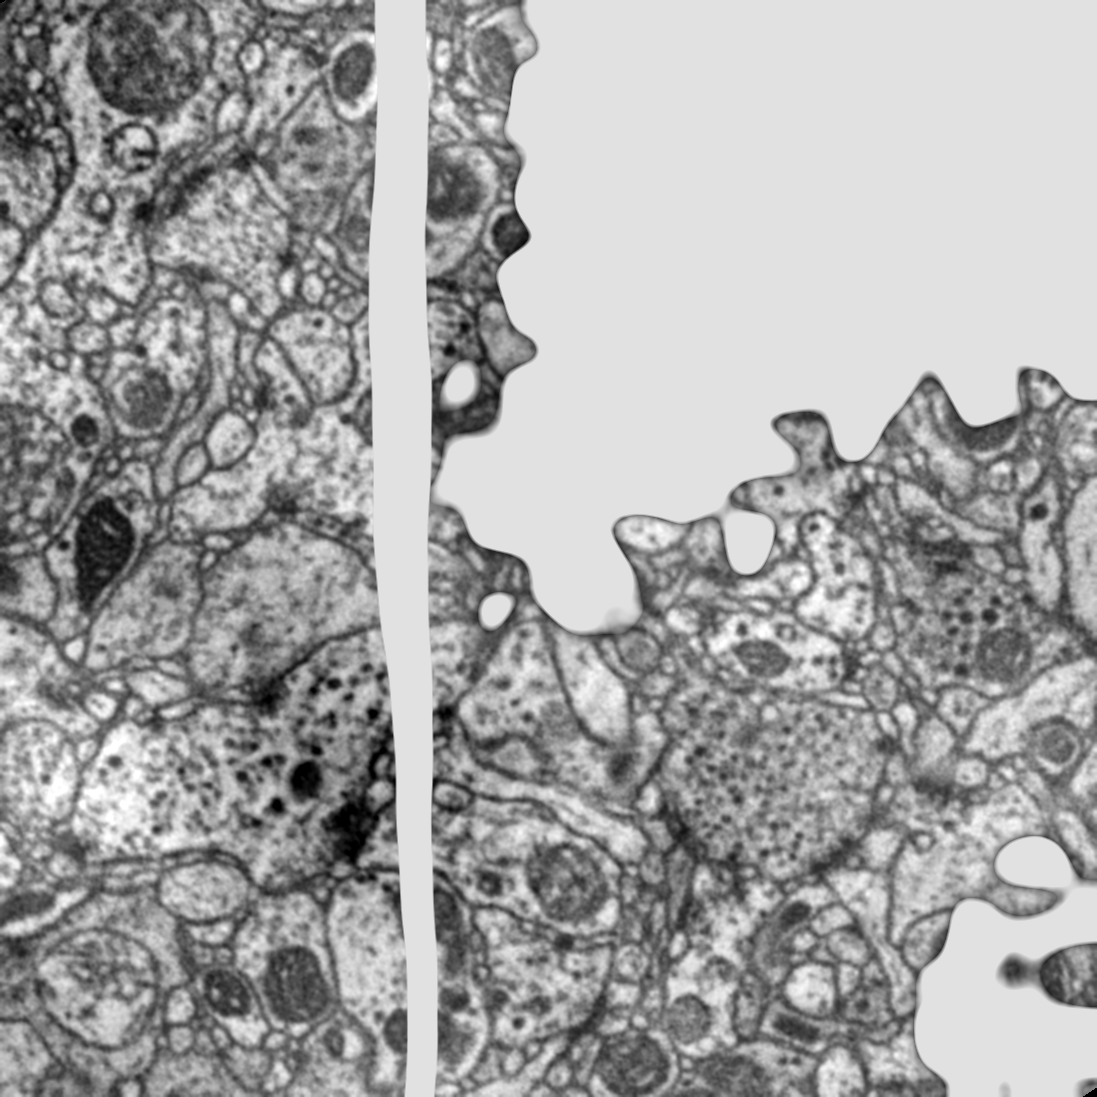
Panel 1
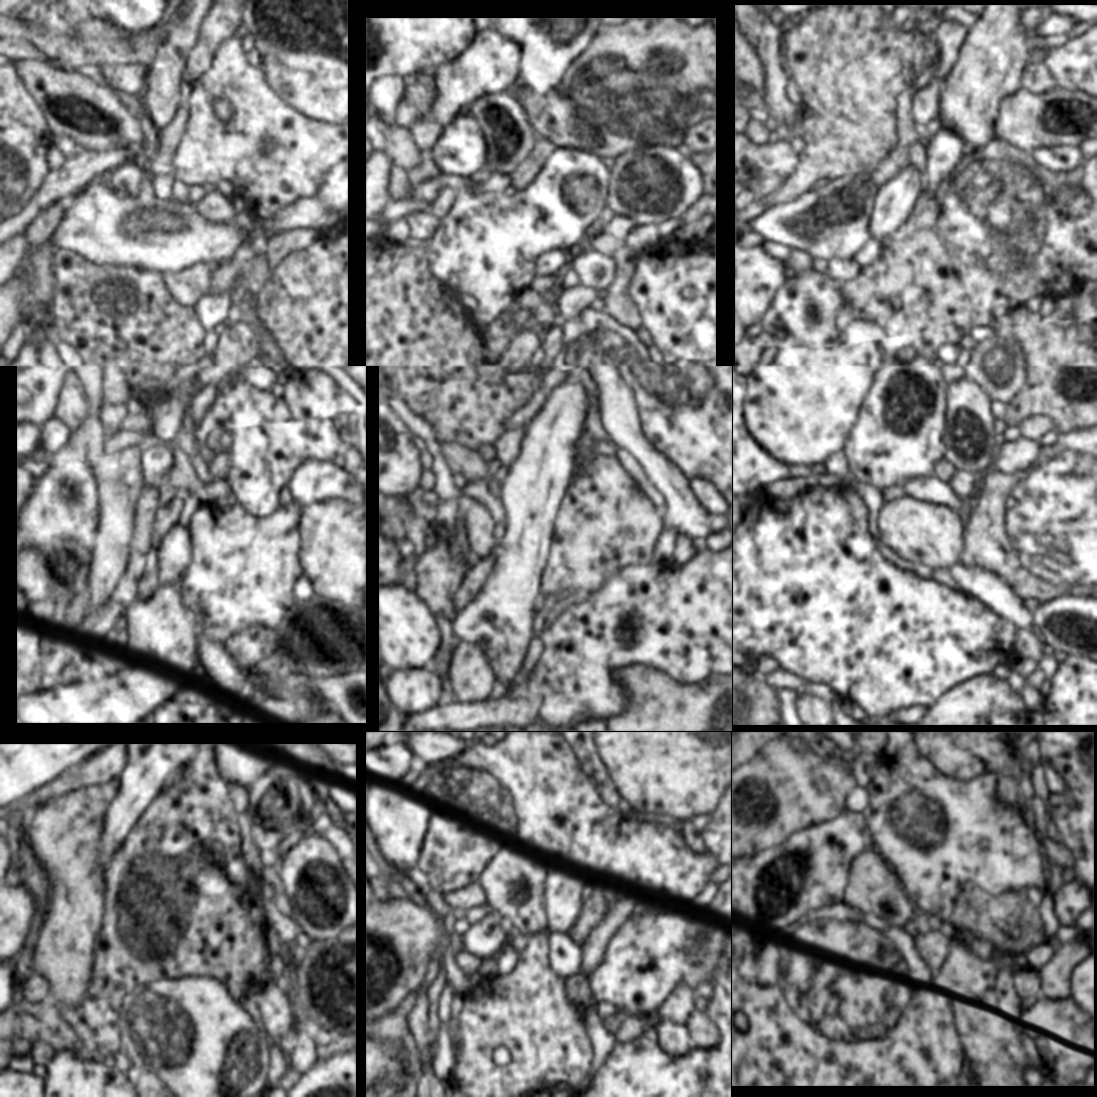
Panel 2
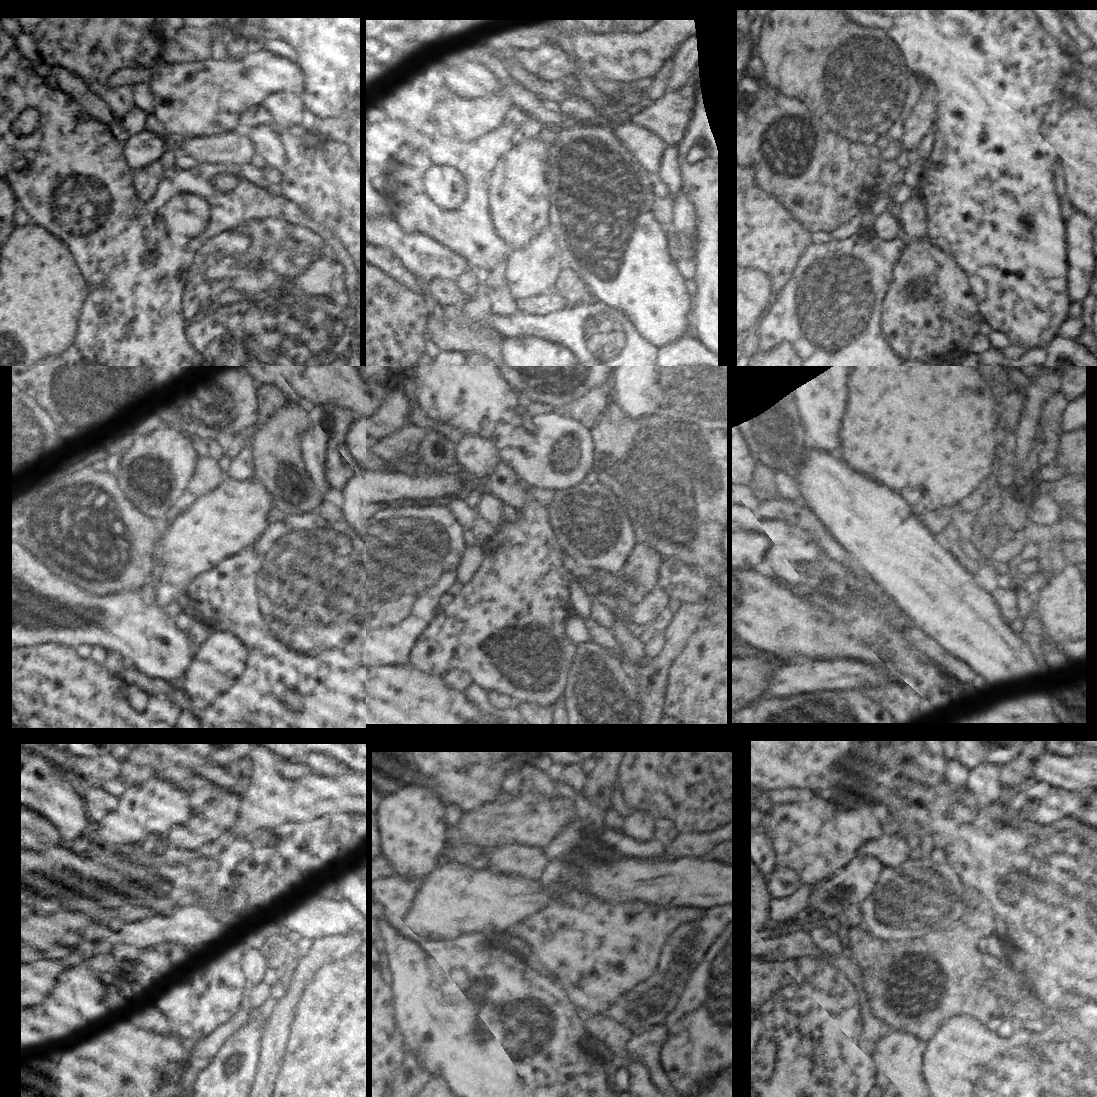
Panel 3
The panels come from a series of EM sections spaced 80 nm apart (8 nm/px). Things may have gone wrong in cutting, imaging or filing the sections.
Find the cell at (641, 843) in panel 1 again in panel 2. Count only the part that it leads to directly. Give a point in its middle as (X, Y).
(618, 409)

